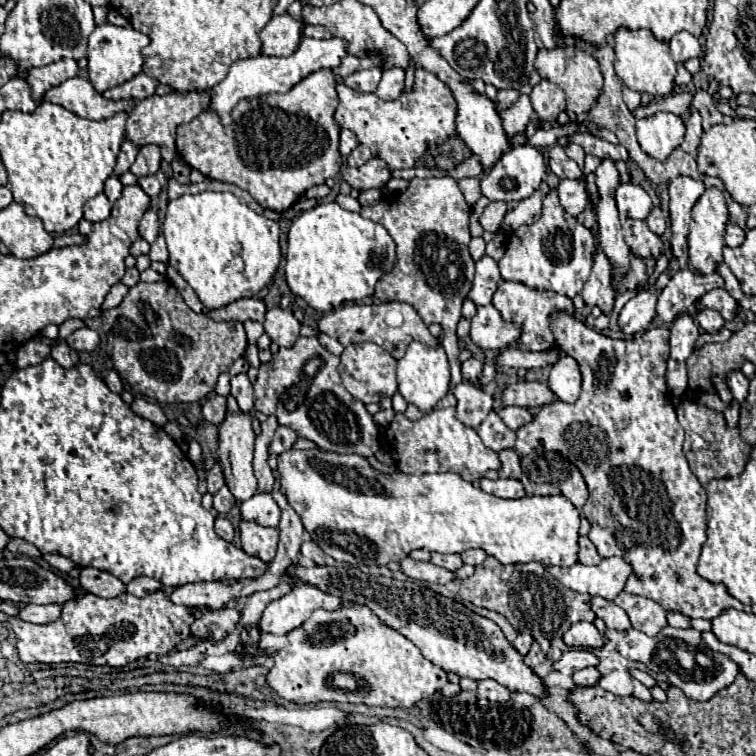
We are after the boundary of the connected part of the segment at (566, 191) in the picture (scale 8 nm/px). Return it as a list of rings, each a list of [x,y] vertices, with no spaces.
[[[562,179],[558,185],[560,203],[570,215],[580,215],[588,207],[586,183],[582,179]]]

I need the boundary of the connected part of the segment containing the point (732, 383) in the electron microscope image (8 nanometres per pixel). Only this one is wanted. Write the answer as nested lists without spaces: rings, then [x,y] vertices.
[[[738,369],[730,371],[726,375],[726,383],[728,383],[734,399],[736,401],[744,401],[744,397],[748,395],[748,379],[746,379],[746,375],[742,371],[738,371]]]

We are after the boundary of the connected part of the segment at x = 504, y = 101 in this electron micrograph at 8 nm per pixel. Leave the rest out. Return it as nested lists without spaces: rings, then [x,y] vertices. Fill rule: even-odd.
[[[500,89],[498,91],[498,105],[496,105],[496,109],[498,111],[504,111],[504,109],[508,109],[516,99],[518,99],[518,91],[516,89]]]

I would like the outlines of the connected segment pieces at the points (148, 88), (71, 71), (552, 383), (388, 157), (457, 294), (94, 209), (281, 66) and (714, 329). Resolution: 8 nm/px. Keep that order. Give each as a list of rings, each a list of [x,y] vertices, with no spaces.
[[[140,73],[136,77],[132,77],[130,81],[118,85],[118,87],[112,87],[108,91],[102,93],[102,97],[106,99],[112,99],[112,101],[120,101],[120,99],[134,99],[134,101],[140,101],[140,99],[146,99],[150,95],[154,95],[154,89],[156,89],[156,81],[152,81],[152,77],[148,77],[146,73]]]
[[[60,59],[56,63],[44,65],[44,67],[30,67],[26,81],[32,87],[34,99],[40,99],[44,91],[48,91],[54,85],[64,83],[70,77],[78,75],[78,63],[74,59]]]
[[[560,357],[558,363],[550,369],[548,377],[548,387],[552,393],[564,401],[564,403],[574,403],[580,395],[580,369],[572,357]]]
[[[422,67],[416,69],[414,89],[404,91],[394,101],[382,101],[376,93],[360,93],[338,81],[336,85],[340,105],[336,109],[336,121],[340,127],[346,127],[356,133],[362,145],[368,145],[374,157],[386,161],[388,169],[410,169],[424,165],[426,147],[444,145],[450,137],[456,137],[456,113],[458,105],[452,89],[442,83],[436,73],[430,73]]]
[[[416,177],[410,181],[406,191],[386,195],[380,203],[360,209],[362,217],[384,225],[396,241],[396,269],[380,279],[376,285],[376,297],[382,301],[408,303],[418,311],[426,325],[438,323],[444,329],[442,345],[448,351],[452,381],[448,395],[440,399],[434,409],[454,407],[458,403],[454,397],[454,387],[462,383],[460,361],[456,359],[460,355],[456,325],[462,317],[462,303],[468,297],[474,279],[474,261],[468,253],[470,211],[472,207],[464,201],[462,191],[452,177]]]
[[[100,193],[94,199],[84,203],[84,219],[90,223],[100,223],[100,221],[108,219],[110,211],[112,211],[112,203],[106,199],[104,193]]]
[[[302,37],[300,47],[290,57],[260,55],[260,57],[236,61],[230,67],[228,77],[222,83],[218,83],[214,89],[210,89],[210,93],[212,93],[210,109],[218,111],[220,121],[224,121],[228,125],[230,123],[230,111],[236,107],[236,103],[240,99],[252,99],[252,97],[260,97],[260,95],[268,95],[268,93],[288,93],[294,85],[298,85],[310,73],[320,71],[324,67],[336,69],[346,55],[348,55],[348,41],[346,39],[338,39],[338,37],[332,37],[332,39]]]
[[[700,309],[700,313],[696,315],[696,321],[708,333],[718,333],[722,329],[722,325],[724,325],[722,315],[718,311],[714,311],[714,309]]]

